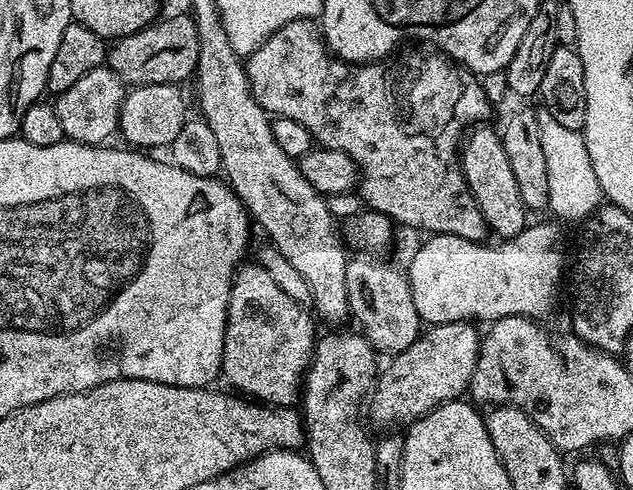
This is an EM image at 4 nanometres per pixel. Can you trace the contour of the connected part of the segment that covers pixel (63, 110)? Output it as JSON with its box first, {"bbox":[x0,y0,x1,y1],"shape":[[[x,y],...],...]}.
{"bbox":[53,64,127,145],"shape":[[[105,64],[88,71],[88,75],[82,76],[73,87],[68,87],[68,91],[57,94],[53,107],[56,115],[60,115],[65,140],[81,145],[106,145],[109,137],[118,133],[120,107],[127,92],[126,82],[110,69],[109,64]]]}

